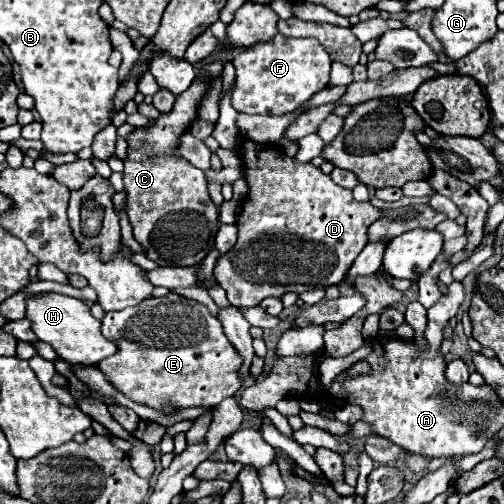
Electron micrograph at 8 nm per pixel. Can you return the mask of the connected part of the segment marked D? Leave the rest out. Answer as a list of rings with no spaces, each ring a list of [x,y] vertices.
[[[244,140],[240,154],[250,190],[236,222],[238,242],[230,252],[220,254],[214,266],[214,278],[226,290],[228,302],[252,308],[264,298],[294,292],[294,280],[298,294],[340,284],[368,242],[368,226],[382,212],[370,202],[354,200],[352,190],[334,184],[320,168],[286,158],[276,146]]]

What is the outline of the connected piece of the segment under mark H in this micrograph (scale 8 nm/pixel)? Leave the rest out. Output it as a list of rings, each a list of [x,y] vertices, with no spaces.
[[[40,294],[28,300],[28,314],[26,318],[32,320],[32,328],[40,340],[50,344],[56,354],[68,364],[80,366],[96,366],[100,360],[118,352],[118,346],[104,338],[100,332],[100,320],[90,314],[90,308],[78,300],[64,294]]]

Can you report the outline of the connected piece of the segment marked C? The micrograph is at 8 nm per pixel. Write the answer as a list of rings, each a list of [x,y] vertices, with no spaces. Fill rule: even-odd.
[[[196,80],[186,92],[182,92],[182,96],[176,98],[174,112],[170,112],[170,116],[160,116],[156,124],[150,128],[136,128],[128,140],[130,142],[128,160],[124,162],[124,192],[126,192],[124,210],[128,214],[136,242],[144,248],[144,254],[158,266],[200,264],[206,258],[206,254],[214,248],[214,236],[218,232],[220,210],[208,194],[208,182],[204,172],[198,172],[198,168],[186,164],[186,160],[176,160],[174,156],[180,132],[186,132],[194,120],[194,102],[198,100],[198,92],[202,92],[202,84],[198,84]]]

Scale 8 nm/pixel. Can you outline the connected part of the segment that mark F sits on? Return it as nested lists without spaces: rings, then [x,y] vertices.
[[[276,34],[270,40],[248,46],[242,54],[232,58],[236,68],[236,88],[232,92],[232,106],[244,114],[280,116],[294,110],[308,110],[306,102],[328,86],[330,56],[314,38],[288,38]]]

